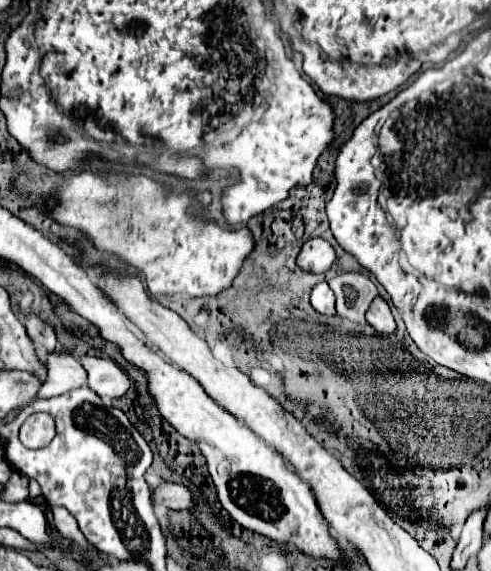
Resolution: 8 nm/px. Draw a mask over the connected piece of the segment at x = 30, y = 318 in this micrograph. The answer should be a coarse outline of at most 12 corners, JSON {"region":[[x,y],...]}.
{"region":[[34,313],[24,317],[28,337],[45,362],[56,347],[56,333]]}

